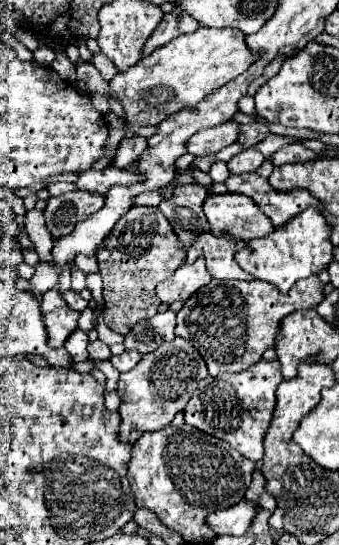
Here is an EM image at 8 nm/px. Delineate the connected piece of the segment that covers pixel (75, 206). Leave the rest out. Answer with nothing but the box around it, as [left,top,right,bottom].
[46,192,104,240]

